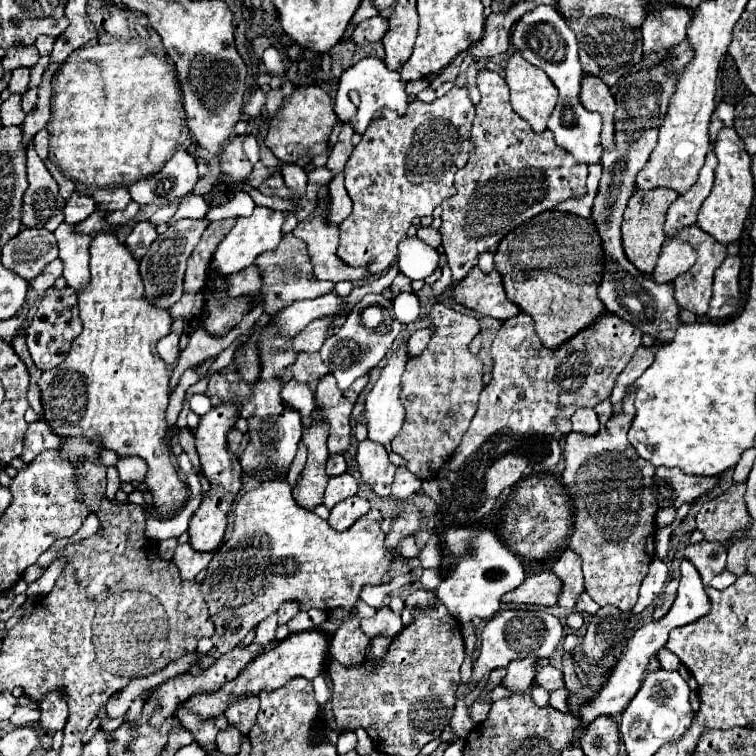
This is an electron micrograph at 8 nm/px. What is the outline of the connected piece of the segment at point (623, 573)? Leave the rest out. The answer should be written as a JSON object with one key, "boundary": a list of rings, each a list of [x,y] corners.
{"boundary":[[[632,394],[624,400],[622,410],[618,416],[612,416],[596,434],[578,434],[572,432],[564,444],[566,468],[562,472],[562,484],[570,494],[574,520],[572,520],[572,534],[568,538],[568,548],[582,558],[586,594],[598,602],[600,606],[614,604],[616,608],[630,612],[638,600],[638,590],[648,574],[648,566],[654,560],[654,514],[658,510],[658,502],[652,496],[652,476],[654,466],[640,458],[636,450],[626,440],[630,420],[634,416],[634,402]]]}

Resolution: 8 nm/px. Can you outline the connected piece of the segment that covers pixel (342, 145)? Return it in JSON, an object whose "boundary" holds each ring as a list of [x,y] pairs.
{"boundary":[[[342,124],[338,140],[336,140],[334,148],[332,148],[332,154],[330,154],[328,162],[326,162],[326,166],[332,170],[332,174],[340,174],[344,170],[344,164],[346,164],[346,160],[350,158],[352,150],[354,150],[352,142],[350,142],[352,134],[354,134],[352,124]]]}

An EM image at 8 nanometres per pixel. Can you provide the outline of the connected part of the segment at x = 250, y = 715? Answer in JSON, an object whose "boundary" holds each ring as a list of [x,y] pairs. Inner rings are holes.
{"boundary":[[[244,696],[244,700],[232,700],[232,704],[226,708],[224,716],[230,724],[234,724],[242,734],[248,734],[252,724],[256,722],[258,712],[258,696]]]}

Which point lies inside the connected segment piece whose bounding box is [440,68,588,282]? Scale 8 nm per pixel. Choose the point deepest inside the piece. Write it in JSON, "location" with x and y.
{"location":[513,174]}

